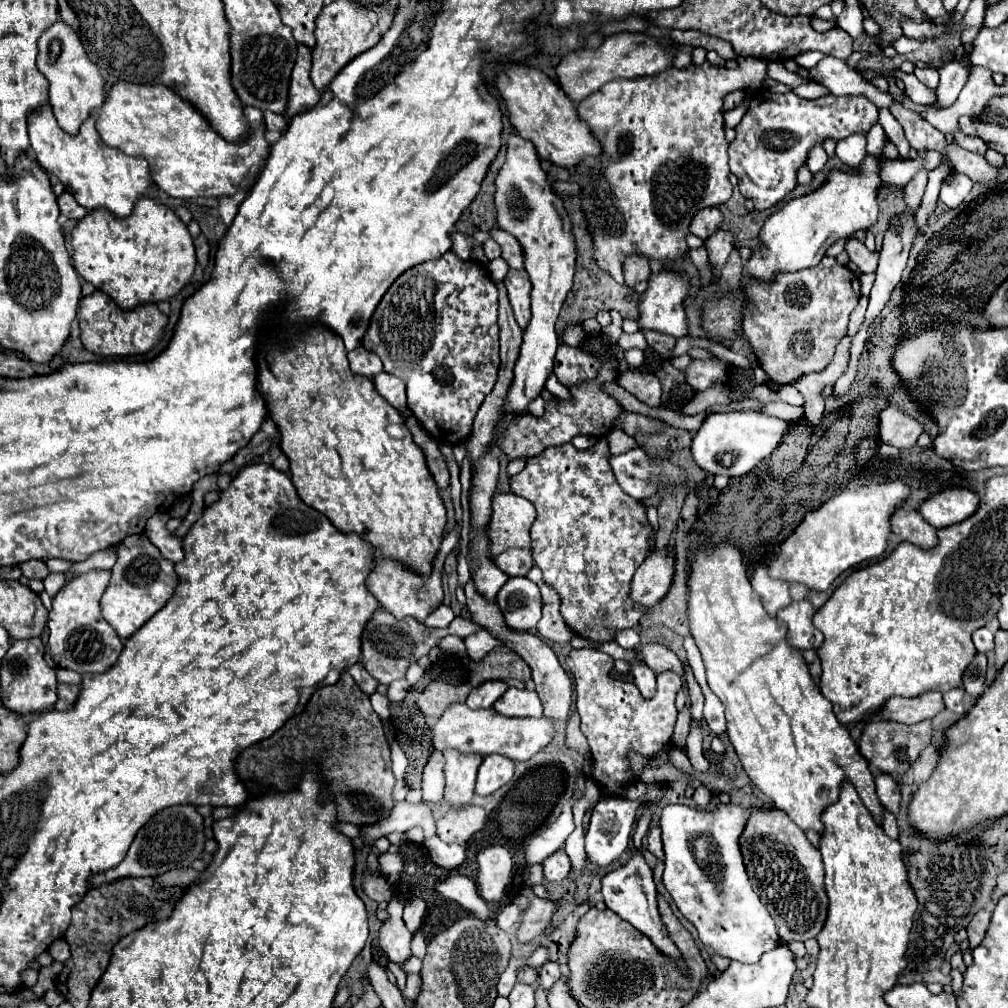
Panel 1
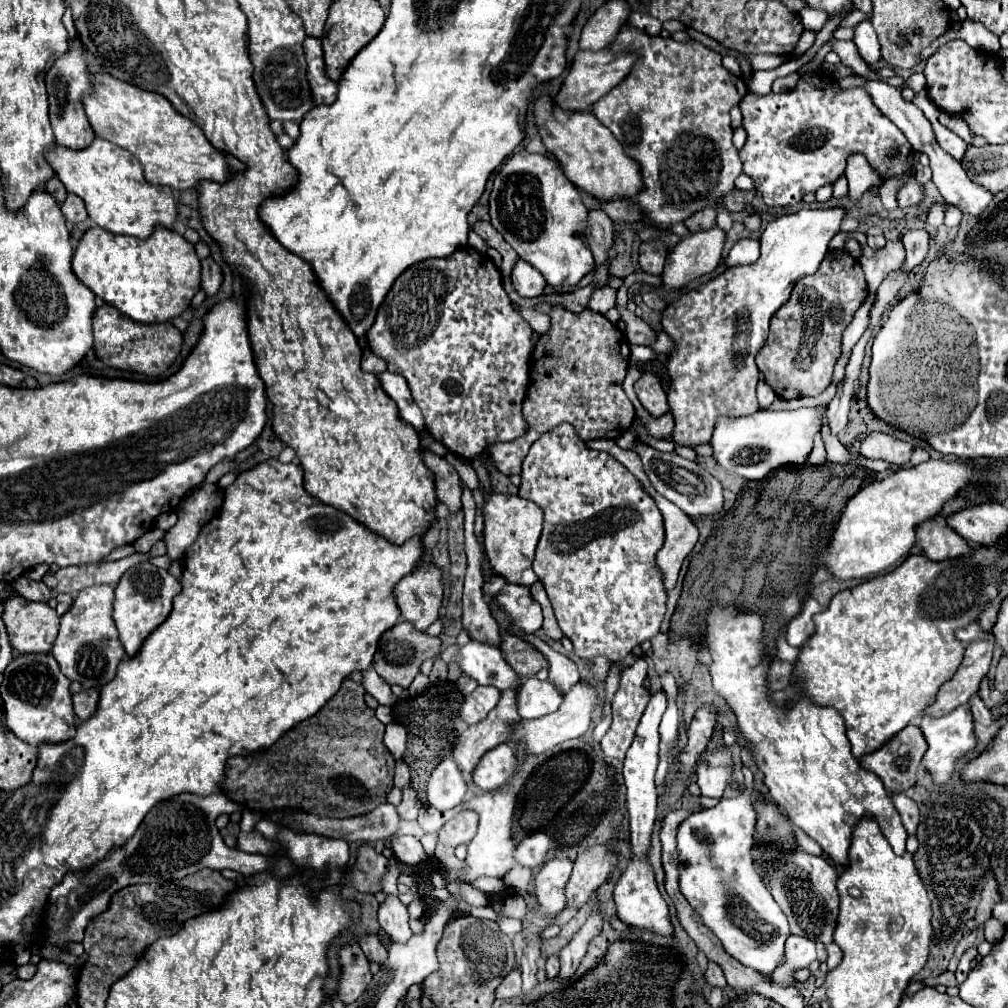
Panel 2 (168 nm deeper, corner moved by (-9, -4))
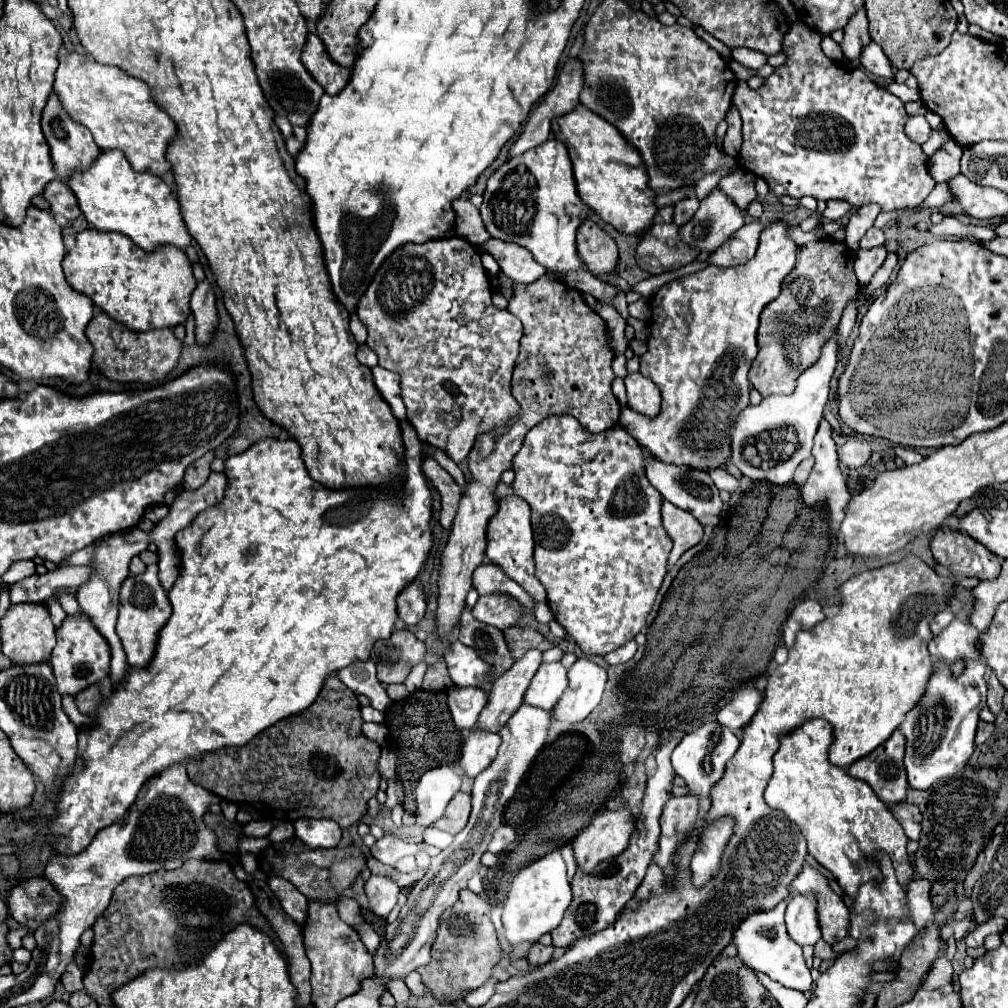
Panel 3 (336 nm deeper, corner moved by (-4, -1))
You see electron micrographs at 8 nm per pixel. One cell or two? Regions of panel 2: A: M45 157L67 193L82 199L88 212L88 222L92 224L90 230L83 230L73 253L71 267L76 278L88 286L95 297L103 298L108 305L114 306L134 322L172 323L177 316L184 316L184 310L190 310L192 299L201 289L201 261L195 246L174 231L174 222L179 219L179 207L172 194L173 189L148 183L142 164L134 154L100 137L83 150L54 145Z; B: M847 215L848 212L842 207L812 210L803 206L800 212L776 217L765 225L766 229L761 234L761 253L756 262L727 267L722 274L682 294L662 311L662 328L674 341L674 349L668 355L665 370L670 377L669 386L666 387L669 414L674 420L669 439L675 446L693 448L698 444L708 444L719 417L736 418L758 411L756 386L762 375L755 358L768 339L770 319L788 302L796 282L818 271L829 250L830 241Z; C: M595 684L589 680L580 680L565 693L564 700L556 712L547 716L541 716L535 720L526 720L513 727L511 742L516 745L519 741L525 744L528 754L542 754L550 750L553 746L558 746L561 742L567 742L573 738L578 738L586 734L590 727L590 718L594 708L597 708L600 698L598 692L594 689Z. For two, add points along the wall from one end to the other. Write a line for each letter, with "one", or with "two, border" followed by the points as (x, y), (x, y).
A: two, border (92, 225), (133, 235), (140, 240), (147, 238), (159, 226), (173, 231)
B: one
C: one

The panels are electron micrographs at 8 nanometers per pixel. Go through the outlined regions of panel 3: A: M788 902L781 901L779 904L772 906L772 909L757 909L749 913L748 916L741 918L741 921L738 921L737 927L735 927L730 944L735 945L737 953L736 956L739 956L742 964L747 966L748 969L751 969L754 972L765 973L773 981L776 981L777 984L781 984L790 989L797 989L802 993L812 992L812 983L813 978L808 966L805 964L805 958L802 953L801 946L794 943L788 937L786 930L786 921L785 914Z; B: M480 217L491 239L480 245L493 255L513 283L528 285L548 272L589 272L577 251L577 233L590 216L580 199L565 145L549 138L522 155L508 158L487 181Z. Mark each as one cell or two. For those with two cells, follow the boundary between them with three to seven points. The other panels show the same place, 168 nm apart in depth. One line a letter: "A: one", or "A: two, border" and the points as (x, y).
A: one
B: two, border (492, 238), (516, 243), (526, 248), (532, 254), (533, 259), (548, 271)

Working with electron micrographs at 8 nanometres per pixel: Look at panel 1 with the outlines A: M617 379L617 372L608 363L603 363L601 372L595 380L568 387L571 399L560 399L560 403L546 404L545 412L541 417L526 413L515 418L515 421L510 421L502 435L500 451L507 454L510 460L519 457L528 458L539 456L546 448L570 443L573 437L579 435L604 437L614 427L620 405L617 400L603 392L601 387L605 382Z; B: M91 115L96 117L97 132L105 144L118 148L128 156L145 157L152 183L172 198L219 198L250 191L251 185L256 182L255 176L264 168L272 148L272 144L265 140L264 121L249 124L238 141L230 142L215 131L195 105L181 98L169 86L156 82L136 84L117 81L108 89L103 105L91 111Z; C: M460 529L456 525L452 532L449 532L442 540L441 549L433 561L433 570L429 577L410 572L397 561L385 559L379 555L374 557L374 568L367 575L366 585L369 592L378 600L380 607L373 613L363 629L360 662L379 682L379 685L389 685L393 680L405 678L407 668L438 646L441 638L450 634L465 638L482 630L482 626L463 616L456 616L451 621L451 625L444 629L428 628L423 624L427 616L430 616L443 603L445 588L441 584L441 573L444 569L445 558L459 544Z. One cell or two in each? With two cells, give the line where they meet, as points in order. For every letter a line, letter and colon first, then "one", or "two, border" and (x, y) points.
A: one
B: one
C: two, border (380, 607), (384, 607), (398, 619), (410, 615), (422, 622)

